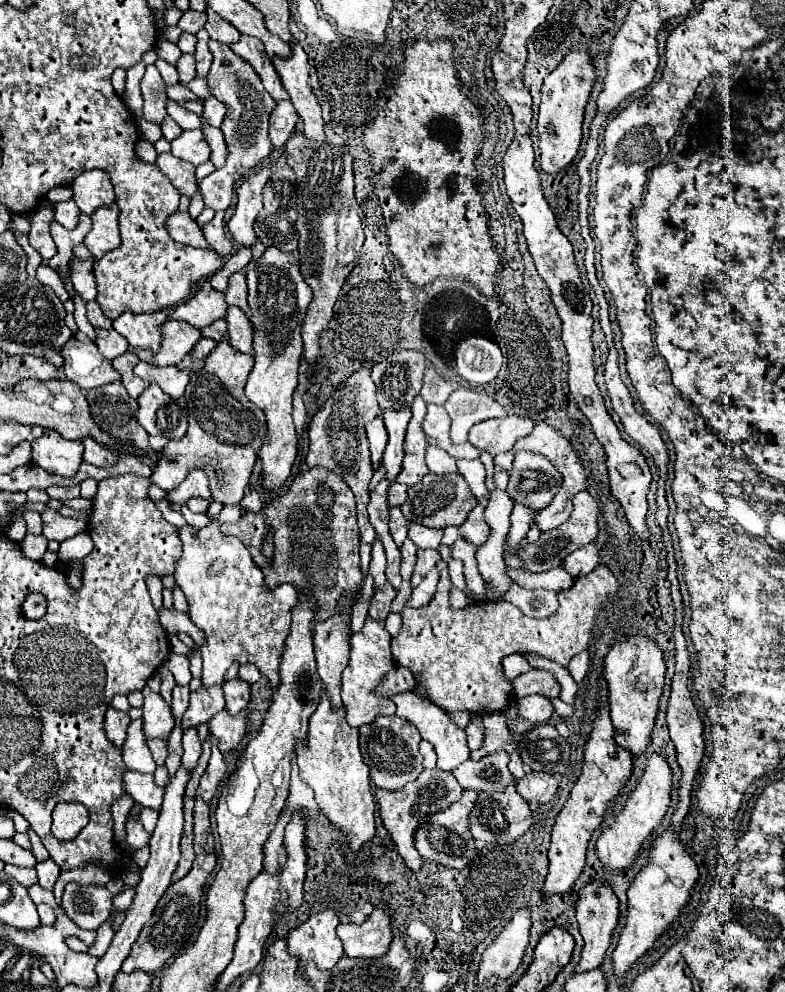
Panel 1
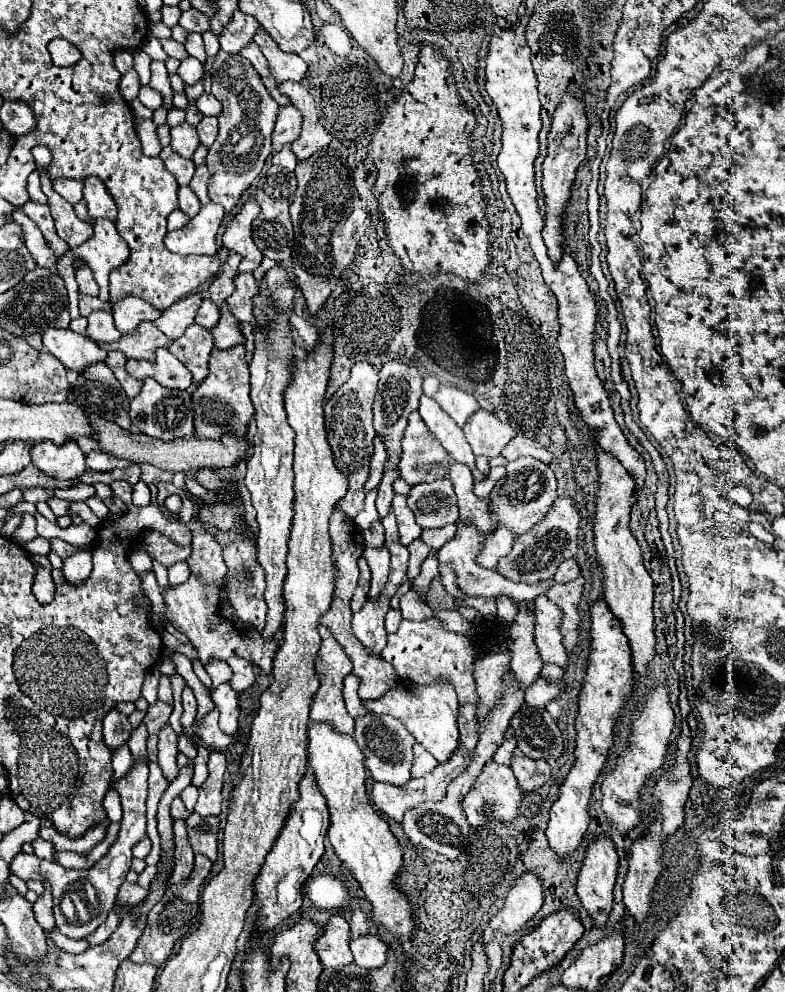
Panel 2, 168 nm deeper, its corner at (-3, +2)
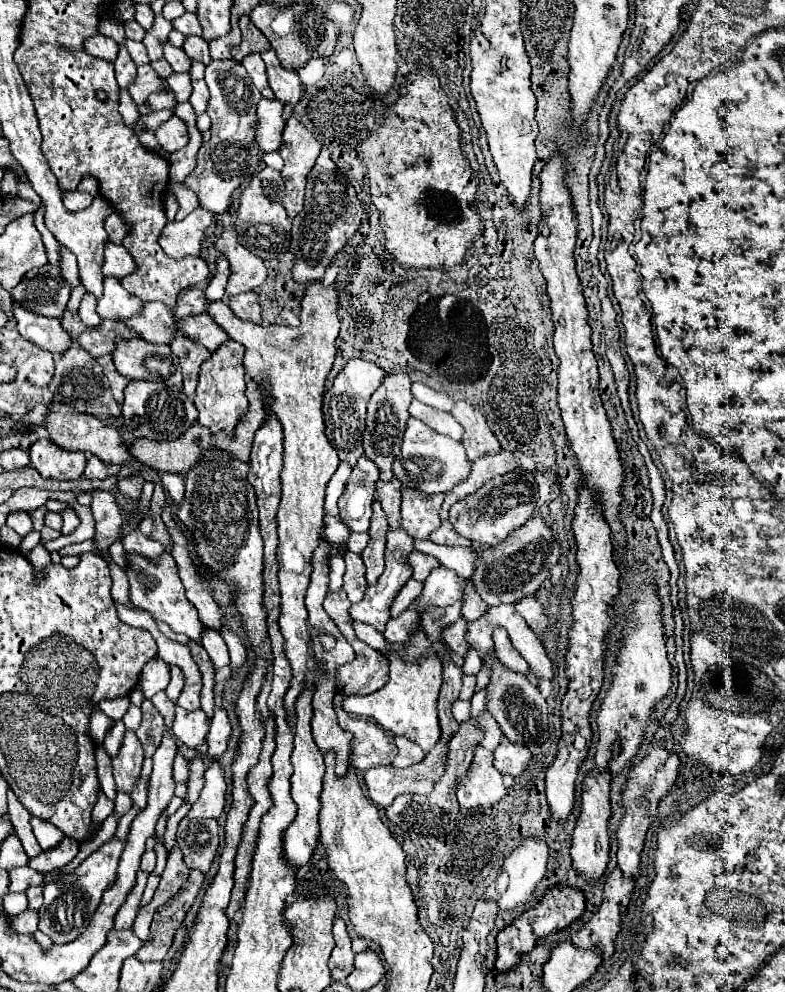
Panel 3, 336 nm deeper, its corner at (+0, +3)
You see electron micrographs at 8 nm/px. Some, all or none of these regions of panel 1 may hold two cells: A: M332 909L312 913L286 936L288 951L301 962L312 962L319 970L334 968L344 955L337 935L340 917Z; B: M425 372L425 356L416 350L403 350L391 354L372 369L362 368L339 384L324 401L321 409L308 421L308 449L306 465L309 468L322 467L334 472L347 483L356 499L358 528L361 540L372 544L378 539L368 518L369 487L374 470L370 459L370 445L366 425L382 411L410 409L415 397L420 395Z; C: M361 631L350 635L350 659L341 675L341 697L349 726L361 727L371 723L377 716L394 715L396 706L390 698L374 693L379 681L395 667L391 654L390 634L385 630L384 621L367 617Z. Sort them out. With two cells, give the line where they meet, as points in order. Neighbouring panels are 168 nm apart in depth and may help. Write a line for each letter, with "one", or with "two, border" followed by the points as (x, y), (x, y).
A: one
B: two, border (371, 369), (370, 378), (374, 384), (375, 399), (381, 411)
C: one

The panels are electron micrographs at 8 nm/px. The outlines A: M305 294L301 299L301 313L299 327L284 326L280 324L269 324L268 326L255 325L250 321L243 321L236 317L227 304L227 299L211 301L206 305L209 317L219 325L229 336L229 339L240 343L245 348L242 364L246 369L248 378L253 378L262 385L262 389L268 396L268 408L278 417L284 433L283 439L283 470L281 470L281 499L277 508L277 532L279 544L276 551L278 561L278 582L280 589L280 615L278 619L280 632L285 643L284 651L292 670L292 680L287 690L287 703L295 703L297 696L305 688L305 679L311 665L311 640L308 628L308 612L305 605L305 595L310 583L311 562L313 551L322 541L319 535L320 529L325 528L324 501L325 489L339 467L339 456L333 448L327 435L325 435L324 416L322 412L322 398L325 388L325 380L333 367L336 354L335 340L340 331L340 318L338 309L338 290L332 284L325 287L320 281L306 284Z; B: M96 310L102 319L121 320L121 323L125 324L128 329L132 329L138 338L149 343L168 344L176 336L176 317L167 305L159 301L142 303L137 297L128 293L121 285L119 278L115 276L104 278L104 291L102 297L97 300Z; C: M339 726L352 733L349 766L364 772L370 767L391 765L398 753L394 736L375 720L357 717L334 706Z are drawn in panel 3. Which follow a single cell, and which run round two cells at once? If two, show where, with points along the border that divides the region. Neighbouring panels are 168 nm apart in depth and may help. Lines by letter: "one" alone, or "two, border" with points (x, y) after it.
A: one
B: two, border (143, 303), (141, 311), (137, 315), (126, 316), (121, 320)
C: one

